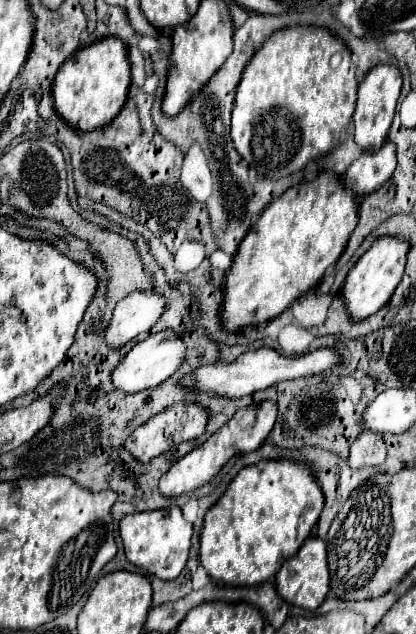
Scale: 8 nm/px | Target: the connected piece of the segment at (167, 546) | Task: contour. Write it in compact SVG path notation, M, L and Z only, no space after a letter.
M168 507L160 511L142 511L142 513L130 513L120 521L120 537L124 543L126 557L132 565L146 569L148 573L172 581L176 579L186 561L190 551L190 537L192 537L192 523L188 523L182 517L180 507Z

